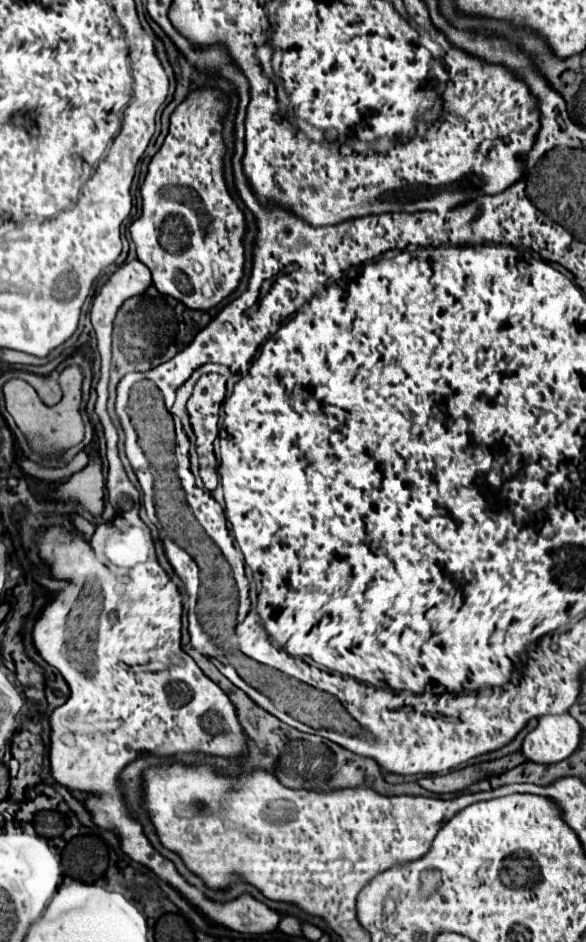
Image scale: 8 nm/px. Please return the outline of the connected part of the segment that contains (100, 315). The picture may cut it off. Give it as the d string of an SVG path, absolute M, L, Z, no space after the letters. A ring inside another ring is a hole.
M136 259L136 261L130 261L130 263L122 265L122 267L118 267L108 277L108 281L104 283L104 287L100 289L100 293L96 295L96 299L92 303L90 319L92 319L92 325L94 325L96 337L98 337L98 351L100 351L100 357L102 357L102 377L100 377L100 383L96 387L96 391L98 391L98 403L96 403L96 407L100 407L100 411L106 411L106 401L108 401L108 379L110 379L110 359L112 359L110 343L112 343L112 327L114 327L116 313L120 311L120 307L124 305L124 301L142 295L150 285L152 285L152 279L150 279L148 267Z

